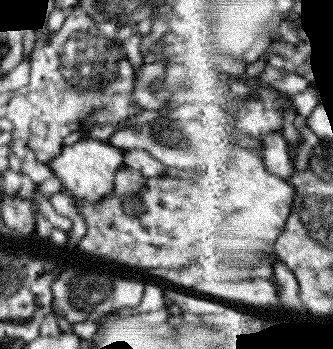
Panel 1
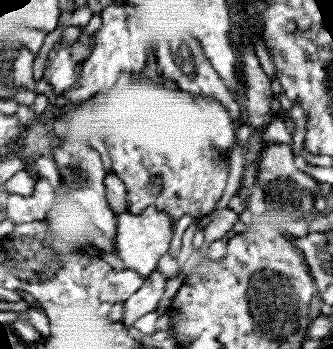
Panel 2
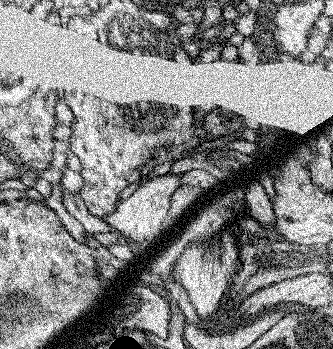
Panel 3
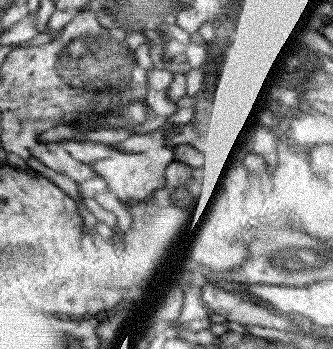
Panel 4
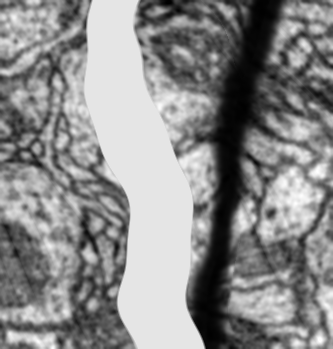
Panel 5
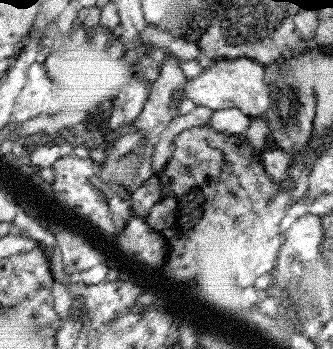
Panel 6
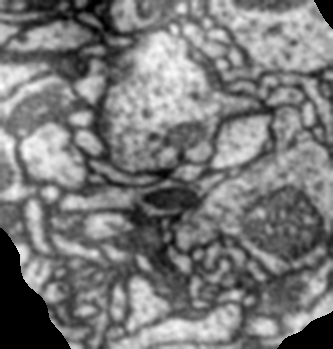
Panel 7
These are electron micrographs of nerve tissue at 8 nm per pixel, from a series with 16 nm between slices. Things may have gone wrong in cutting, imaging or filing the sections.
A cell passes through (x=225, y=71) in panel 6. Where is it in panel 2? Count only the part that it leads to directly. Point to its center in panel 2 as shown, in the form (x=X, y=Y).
(x=125, y=35)

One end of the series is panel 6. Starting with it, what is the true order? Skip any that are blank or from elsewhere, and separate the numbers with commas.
6, 7, 5, 3, 1, 4, 2

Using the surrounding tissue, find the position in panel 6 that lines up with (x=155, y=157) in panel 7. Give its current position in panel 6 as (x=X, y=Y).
(x=184, y=170)

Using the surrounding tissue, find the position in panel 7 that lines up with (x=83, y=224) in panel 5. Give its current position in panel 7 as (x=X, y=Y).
(x=243, y=49)

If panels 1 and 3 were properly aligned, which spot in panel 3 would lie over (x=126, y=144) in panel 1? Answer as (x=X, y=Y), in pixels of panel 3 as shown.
(x=183, y=169)

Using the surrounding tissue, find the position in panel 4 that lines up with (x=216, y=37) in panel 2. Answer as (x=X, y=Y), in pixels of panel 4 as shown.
(x=305, y=307)

